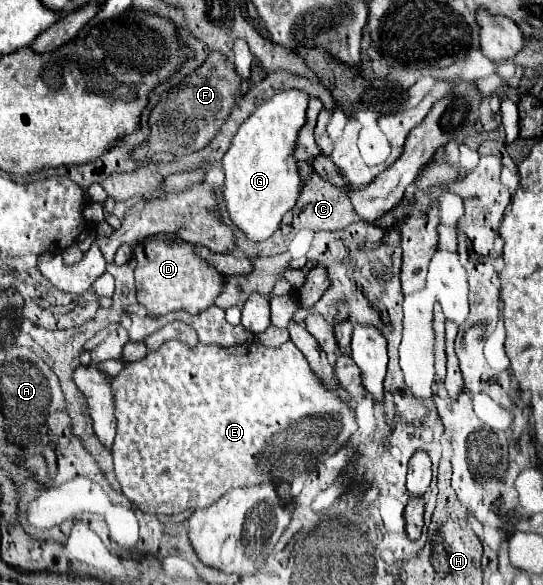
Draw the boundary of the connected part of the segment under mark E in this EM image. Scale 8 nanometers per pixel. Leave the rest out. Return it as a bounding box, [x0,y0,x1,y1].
[112,340,358,514]

